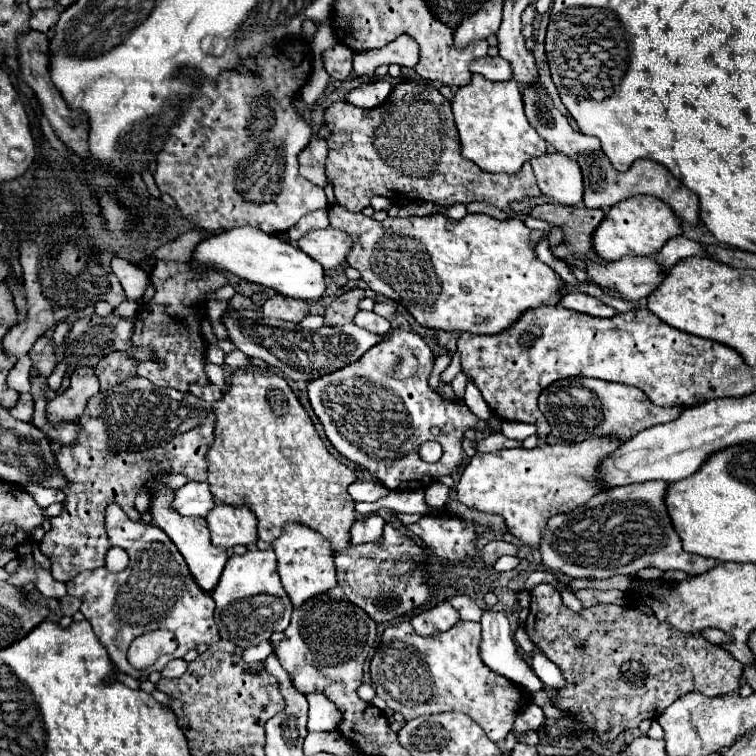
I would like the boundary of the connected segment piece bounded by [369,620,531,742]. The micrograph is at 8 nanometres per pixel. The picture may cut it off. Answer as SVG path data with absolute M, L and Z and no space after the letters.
M459 620L445 634L427 638L415 634L411 622L387 626L369 664L377 696L383 698L391 710L403 714L405 720L455 710L471 716L489 740L505 740L513 728L513 718L531 702L531 696L523 694L519 686L481 662L479 642L481 624L477 622Z

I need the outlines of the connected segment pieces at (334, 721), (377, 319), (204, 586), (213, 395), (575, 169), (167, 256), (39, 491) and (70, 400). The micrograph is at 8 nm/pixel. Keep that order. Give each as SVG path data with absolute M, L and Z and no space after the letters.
M311 692L305 694L305 698L309 702L309 732L333 732L339 728L341 714L335 702L329 702L329 698L323 696L323 692Z
M357 312L353 322L369 332L375 332L375 334L387 334L391 330L391 324L389 320L385 320L383 316L377 316L375 312Z
M155 490L153 500L151 500L153 524L159 526L163 532L167 532L167 536L173 540L173 544L177 546L177 550L183 554L183 558L185 558L185 562L189 566L189 572L193 574L193 578L199 584L199 588L209 594L217 586L219 576L221 576L223 566L225 566L225 562L227 562L229 556L227 556L225 550L219 550L217 546L211 544L205 520L203 518L187 518L187 516L177 514L171 508L171 498L173 498L171 490Z
M195 384L195 386L191 386L189 392L193 392L199 398L203 398L205 402L215 402L215 400L219 400L223 396L221 390L215 384L211 384L211 386L199 386L199 384Z
M543 154L531 160L537 186L557 204L579 206L583 200L583 176L575 160L565 154Z
M193 230L193 232L185 232L181 234L177 240L163 244L161 248L155 250L150 256L149 260L156 261L177 261L189 262L191 260L191 252L193 248L199 244L201 240L201 232Z
M25 482L25 484L23 484L23 488L25 488L31 496L35 496L35 500L39 500L39 504L41 504L43 508L47 508L47 506L49 506L49 504L53 504L53 502L63 502L63 500L65 500L65 498L63 498L63 494L61 494L59 490L45 488L45 486L41 486L41 484Z
M77 368L71 376L69 390L47 402L47 420L55 424L77 420L83 414L89 396L95 396L97 392L99 382L93 368Z

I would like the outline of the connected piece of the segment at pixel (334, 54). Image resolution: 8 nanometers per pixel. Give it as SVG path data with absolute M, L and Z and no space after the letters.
M335 44L333 48L325 50L321 54L323 58L323 66L327 70L329 76L333 76L335 80L347 80L351 74L351 64L353 64L353 52L343 46L343 44Z

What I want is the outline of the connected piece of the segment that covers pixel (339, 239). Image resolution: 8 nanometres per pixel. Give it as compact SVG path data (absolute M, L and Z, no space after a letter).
M331 226L321 230L311 230L299 240L299 248L313 260L323 264L325 270L337 268L351 250L351 244L353 240L349 238L347 232Z

